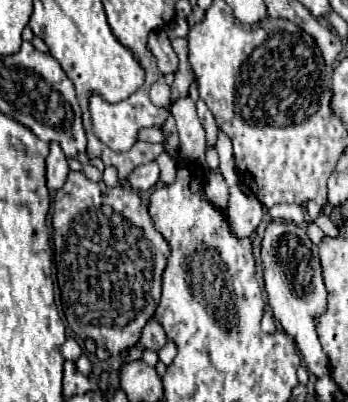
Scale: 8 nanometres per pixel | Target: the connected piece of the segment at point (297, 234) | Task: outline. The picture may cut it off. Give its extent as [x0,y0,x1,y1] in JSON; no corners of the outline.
[259,220,329,378]

